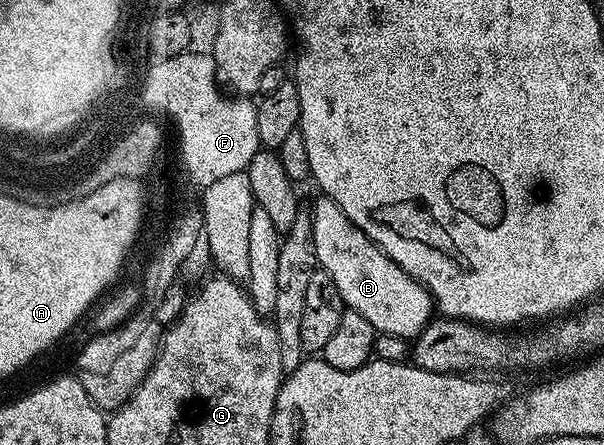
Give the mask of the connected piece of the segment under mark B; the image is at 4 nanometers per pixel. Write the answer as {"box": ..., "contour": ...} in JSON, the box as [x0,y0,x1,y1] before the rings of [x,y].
{"box":[311,197,435,341],"contour":[[[317,197],[311,209],[311,216],[317,266],[329,274],[331,281],[335,281],[335,289],[339,289],[339,297],[343,297],[346,308],[359,313],[359,317],[367,317],[373,330],[382,335],[394,335],[406,341],[416,339],[418,333],[435,315],[435,304],[429,290],[419,281],[412,279],[406,271],[399,269],[399,265],[391,261],[391,257],[387,257],[387,253],[383,253],[383,249],[375,245],[371,237],[367,237],[367,233],[363,233],[363,229],[356,227],[347,217],[347,213],[343,213],[343,209],[335,205],[335,201]]]}

